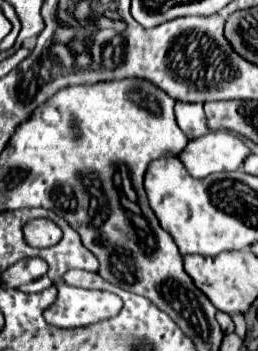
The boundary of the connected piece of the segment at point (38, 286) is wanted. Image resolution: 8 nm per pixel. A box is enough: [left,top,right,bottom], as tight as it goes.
[19,276,52,292]

